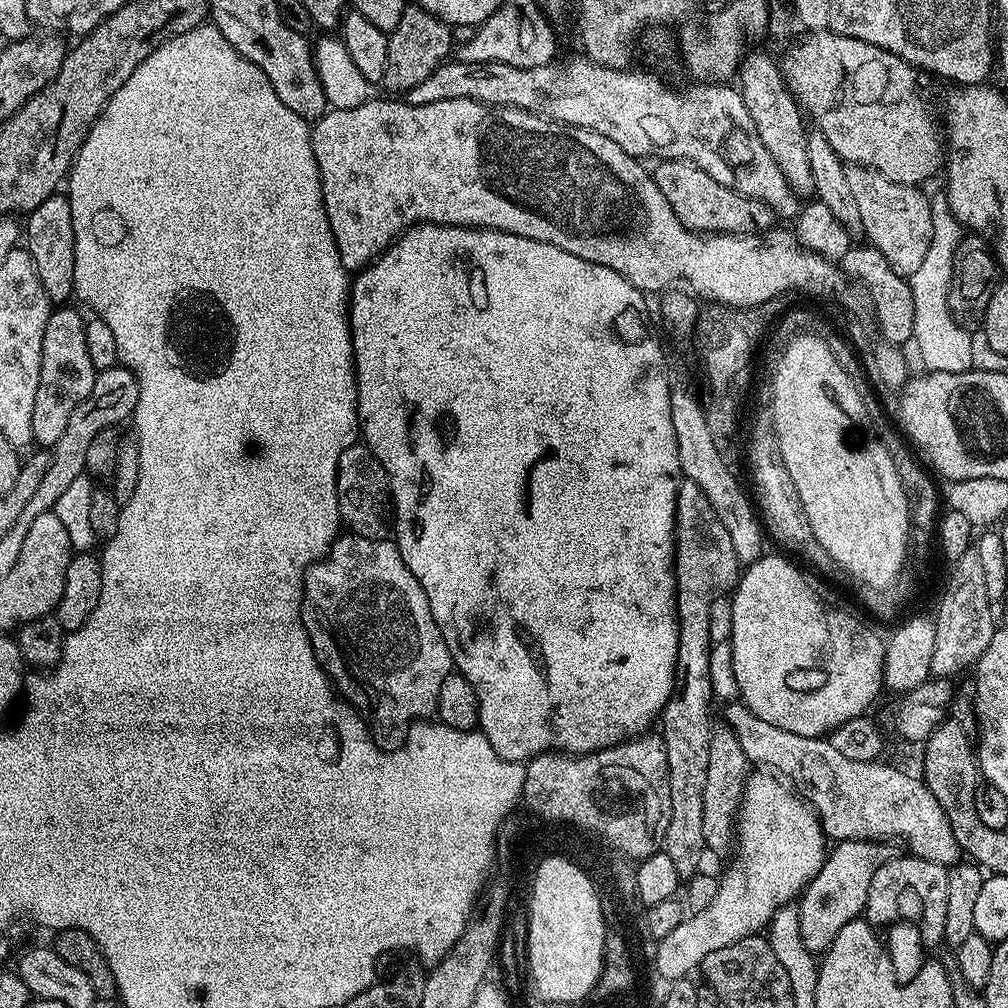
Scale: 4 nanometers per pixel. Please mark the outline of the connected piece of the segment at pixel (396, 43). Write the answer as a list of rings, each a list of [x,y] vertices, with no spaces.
[[[415,6],[405,7],[404,13],[402,14],[402,19],[398,22],[398,26],[394,26],[394,30],[388,33],[388,49],[386,50],[386,74],[384,75],[384,79],[382,81],[383,87],[388,87],[392,94],[407,94],[410,89],[414,86],[418,86],[425,80],[425,78],[430,78],[430,74],[434,74],[434,70],[438,70],[438,66],[440,64],[445,63],[453,55],[454,52],[454,44],[452,48],[452,32],[453,29],[446,23],[444,20],[439,20],[437,16],[434,14],[430,14],[424,8],[418,8]]]

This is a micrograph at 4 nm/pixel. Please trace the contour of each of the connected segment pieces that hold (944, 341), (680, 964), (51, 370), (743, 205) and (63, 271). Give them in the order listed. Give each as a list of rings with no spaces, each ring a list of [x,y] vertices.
[[[933,195],[930,222],[930,246],[922,257],[922,263],[914,274],[907,277],[908,292],[912,295],[912,330],[911,343],[916,343],[916,352],[920,355],[923,366],[929,372],[967,372],[972,368],[972,332],[964,329],[959,319],[950,310],[950,278],[954,270],[954,254],[966,235],[966,229],[959,218],[952,213],[947,195]]]
[[[764,770],[753,771],[744,786],[744,796],[740,799],[734,833],[736,857],[733,858],[728,873],[719,877],[720,885],[718,894],[714,894],[714,902],[710,902],[706,910],[689,915],[680,923],[678,930],[666,934],[666,938],[662,938],[655,945],[657,974],[664,982],[691,977],[692,968],[693,972],[699,969],[706,954],[714,954],[714,950],[722,950],[722,946],[736,944],[742,938],[757,935],[761,930],[767,929],[775,912],[803,893],[808,883],[822,870],[826,859],[824,843],[824,828],[816,817],[816,811],[781,777]]]
[[[72,306],[57,307],[46,322],[46,334],[42,334],[42,374],[38,378],[38,394],[34,394],[34,414],[30,417],[33,441],[41,449],[51,450],[62,438],[78,402],[94,390],[98,369],[90,362],[86,347],[86,320]]]
[[[660,160],[657,168],[651,169],[652,180],[662,190],[662,198],[670,202],[670,210],[691,232],[701,234],[763,234],[773,227],[774,212],[773,209],[767,208],[761,200],[755,200],[749,196],[738,194],[710,178],[706,170],[702,170],[697,164],[691,164],[688,160]]]
[[[53,194],[45,198],[34,211],[27,213],[22,232],[26,237],[26,247],[30,258],[34,258],[34,270],[38,270],[42,290],[46,290],[49,300],[56,306],[71,301],[74,296],[74,218],[70,214],[70,202],[67,195]]]

